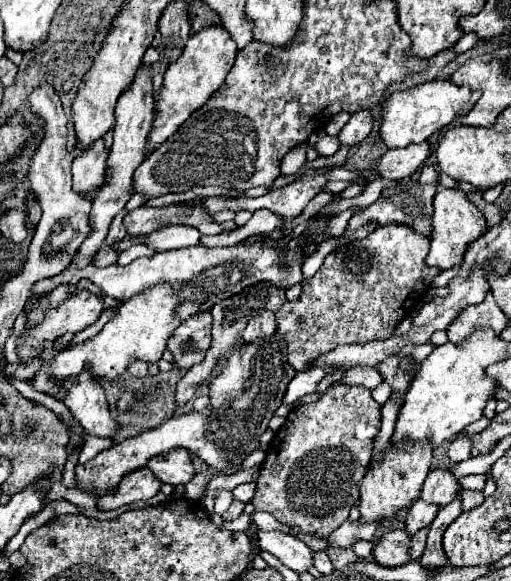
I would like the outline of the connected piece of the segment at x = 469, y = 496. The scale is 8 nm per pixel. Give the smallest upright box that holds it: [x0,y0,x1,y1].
[461,490,485,512]

